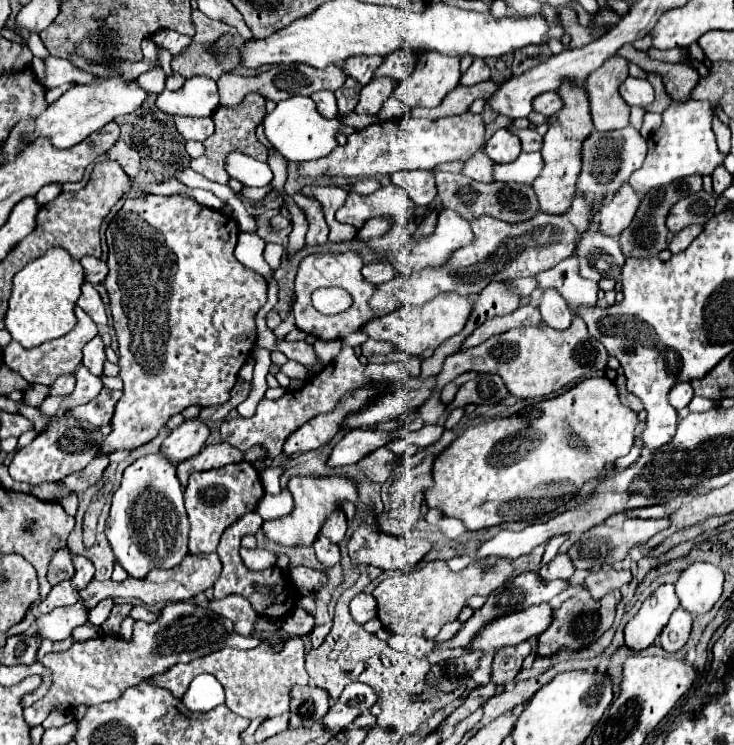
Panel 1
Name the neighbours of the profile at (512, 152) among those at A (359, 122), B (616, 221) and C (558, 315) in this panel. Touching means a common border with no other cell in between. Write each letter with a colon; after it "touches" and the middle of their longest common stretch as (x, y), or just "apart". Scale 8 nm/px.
A: apart
B: apart
C: apart

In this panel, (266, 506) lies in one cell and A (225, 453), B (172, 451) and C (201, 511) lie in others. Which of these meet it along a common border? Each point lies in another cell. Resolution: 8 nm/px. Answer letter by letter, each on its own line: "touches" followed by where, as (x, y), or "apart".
A: apart
B: apart
C: touches (258, 502)

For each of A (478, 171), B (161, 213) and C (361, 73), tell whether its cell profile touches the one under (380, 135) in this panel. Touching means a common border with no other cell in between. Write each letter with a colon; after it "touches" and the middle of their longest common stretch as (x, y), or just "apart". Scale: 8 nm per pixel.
A: touches (474, 156)
B: apart
C: apart

